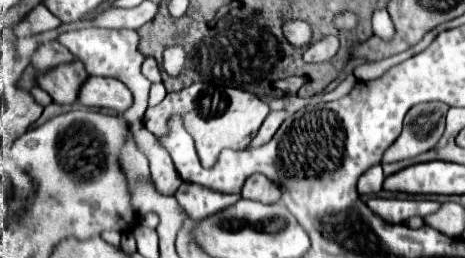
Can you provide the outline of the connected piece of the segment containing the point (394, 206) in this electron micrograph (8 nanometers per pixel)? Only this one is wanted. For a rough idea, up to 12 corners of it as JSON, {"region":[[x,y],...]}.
{"region":[[370,199],[368,207],[388,223],[426,217],[440,203]]}

